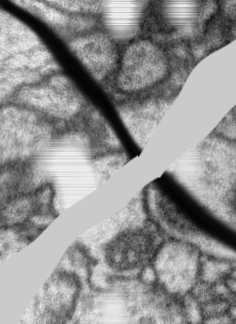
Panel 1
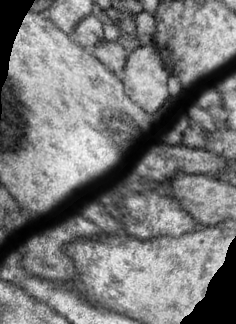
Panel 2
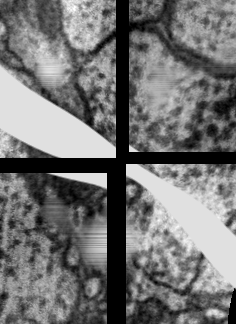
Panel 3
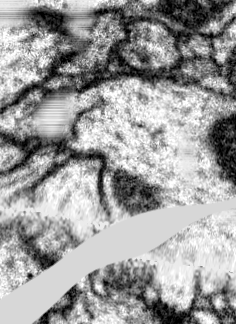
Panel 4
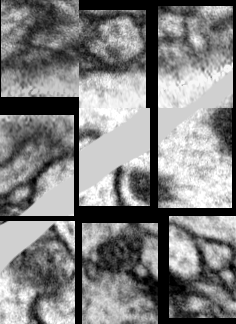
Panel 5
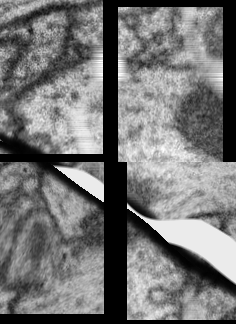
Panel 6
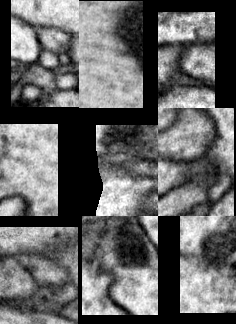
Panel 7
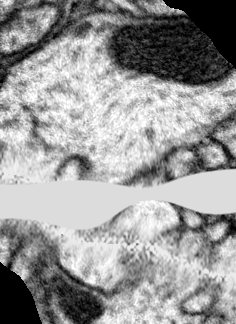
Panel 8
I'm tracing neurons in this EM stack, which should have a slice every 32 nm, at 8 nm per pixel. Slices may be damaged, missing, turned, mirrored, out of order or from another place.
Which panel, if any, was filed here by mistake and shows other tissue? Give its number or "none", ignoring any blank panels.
3

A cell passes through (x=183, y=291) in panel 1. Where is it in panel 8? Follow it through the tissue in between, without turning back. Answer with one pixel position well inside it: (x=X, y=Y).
(x=151, y=212)

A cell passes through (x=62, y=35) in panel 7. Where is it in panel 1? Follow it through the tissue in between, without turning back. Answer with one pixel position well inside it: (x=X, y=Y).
(x=215, y=273)

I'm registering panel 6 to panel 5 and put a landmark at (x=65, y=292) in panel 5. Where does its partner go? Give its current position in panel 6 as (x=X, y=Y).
(x=55, y=282)

